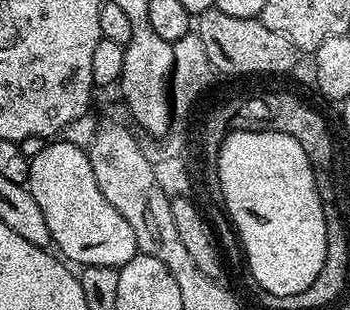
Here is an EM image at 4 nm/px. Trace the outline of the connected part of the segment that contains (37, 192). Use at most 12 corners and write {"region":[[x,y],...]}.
{"region":[[52,140],[26,186],[79,267],[135,257],[84,146]]}

